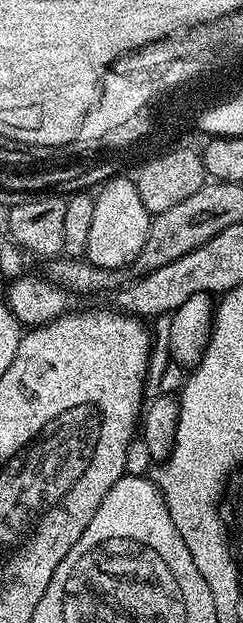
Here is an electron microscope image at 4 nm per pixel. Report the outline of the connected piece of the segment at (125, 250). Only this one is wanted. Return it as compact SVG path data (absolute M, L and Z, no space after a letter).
M120 174L101 184L93 196L95 215L91 217L91 231L87 237L87 250L84 259L100 268L128 269L134 258L143 250L149 237L151 213L143 206L139 190L132 179Z

